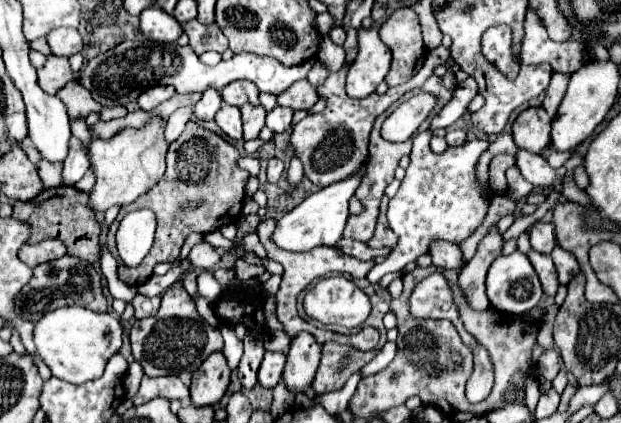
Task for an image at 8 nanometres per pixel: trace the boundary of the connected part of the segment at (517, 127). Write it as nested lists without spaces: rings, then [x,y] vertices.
[[[527,108],[513,122],[513,138],[521,150],[541,154],[551,142],[551,118],[543,108]]]

